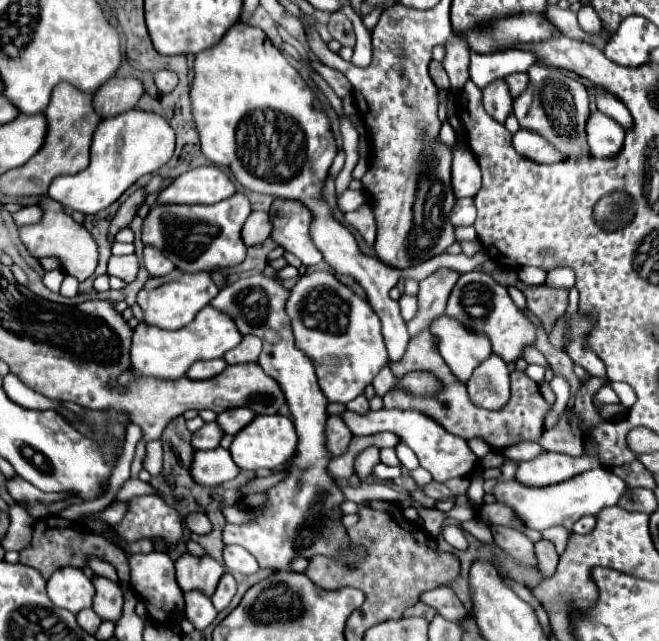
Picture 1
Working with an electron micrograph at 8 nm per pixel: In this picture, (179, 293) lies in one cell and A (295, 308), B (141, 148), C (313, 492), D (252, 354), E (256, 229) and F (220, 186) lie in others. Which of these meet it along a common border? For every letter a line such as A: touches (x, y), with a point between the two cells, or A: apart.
A: apart
B: apart
C: touches (214, 296)
D: apart
E: apart
F: apart

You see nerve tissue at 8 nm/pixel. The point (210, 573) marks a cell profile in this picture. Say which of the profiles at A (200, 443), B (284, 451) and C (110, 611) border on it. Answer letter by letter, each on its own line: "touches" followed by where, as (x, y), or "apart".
A: apart
B: apart
C: apart

